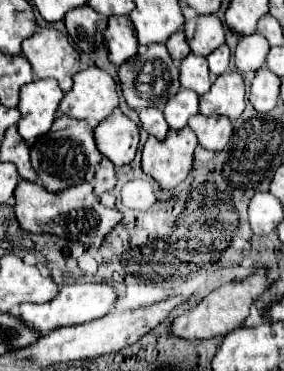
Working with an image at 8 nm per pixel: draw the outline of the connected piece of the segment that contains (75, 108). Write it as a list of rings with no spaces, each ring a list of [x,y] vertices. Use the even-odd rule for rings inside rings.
[[[87,67],[73,75],[73,89],[65,93],[59,109],[69,117],[99,123],[111,115],[117,103],[115,79],[99,67]]]

